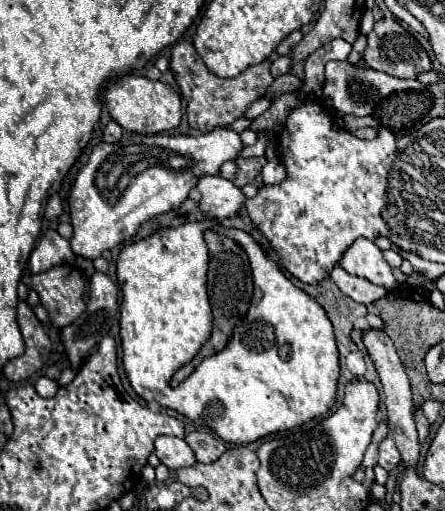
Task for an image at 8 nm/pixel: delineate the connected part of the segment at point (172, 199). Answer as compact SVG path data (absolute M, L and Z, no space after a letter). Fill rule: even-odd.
M216 127L214 131L190 137L190 135L138 135L138 133L126 133L118 143L98 143L84 165L84 169L78 173L76 183L70 191L70 219L72 219L72 251L78 257L84 259L98 259L104 251L116 247L126 237L132 237L140 223L170 211L172 207L178 207L182 201L188 199L188 193L200 177L206 175L218 175L222 163L236 161L238 153L244 149L244 143L240 135L230 127Z

